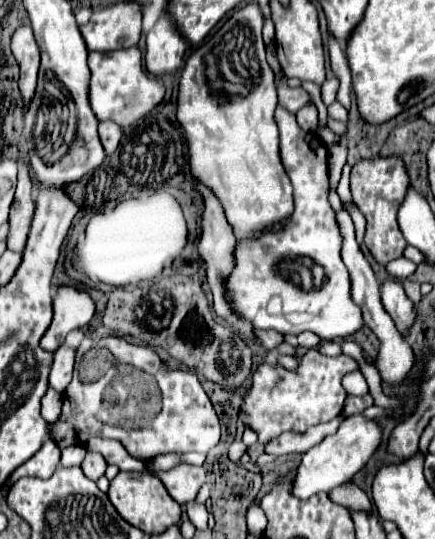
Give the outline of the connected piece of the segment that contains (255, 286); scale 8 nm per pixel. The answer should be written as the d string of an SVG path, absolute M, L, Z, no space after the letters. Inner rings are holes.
M282 105L276 107L276 123L280 129L280 157L284 169L294 187L294 213L274 233L268 231L260 239L238 241L236 245L236 267L228 279L228 297L244 319L252 321L256 329L274 329L282 335L300 335L304 331L316 333L322 341L340 341L358 333L364 327L362 309L352 301L348 269L340 257L342 237L334 219L334 209L328 203L328 149L314 133L306 133L298 127L294 113L286 111ZM276 299L276 313L268 311L270 301Z

